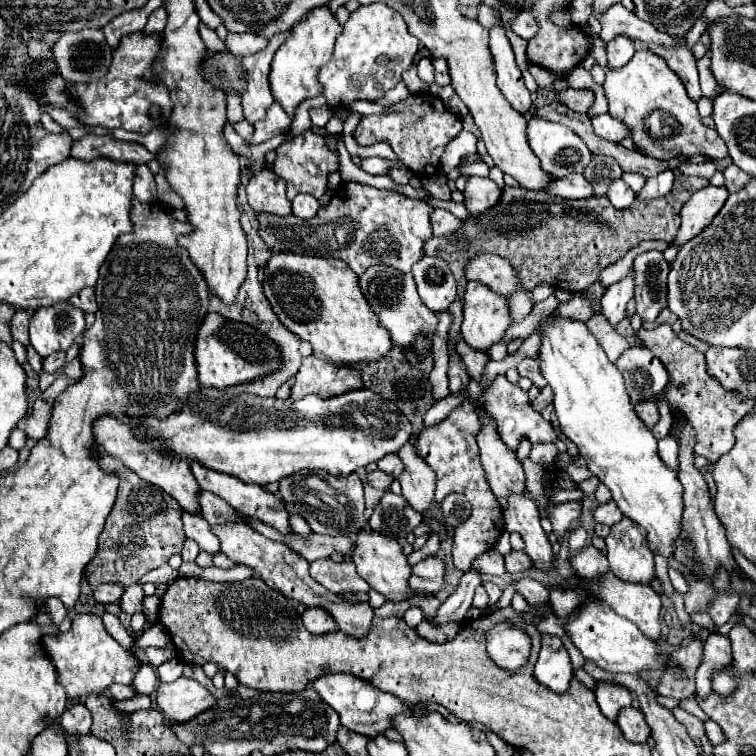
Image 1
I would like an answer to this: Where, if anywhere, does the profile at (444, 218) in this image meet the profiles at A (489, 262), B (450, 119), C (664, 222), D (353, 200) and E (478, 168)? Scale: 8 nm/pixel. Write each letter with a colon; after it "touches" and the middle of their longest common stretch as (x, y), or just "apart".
A: apart
B: apart
C: touches (450, 236)
D: touches (430, 221)
E: apart

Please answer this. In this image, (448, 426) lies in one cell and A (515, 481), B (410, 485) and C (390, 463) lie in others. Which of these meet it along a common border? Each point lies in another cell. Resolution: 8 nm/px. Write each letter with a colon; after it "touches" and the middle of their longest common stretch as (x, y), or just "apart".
A: touches (481, 463)
B: touches (429, 466)
C: apart

